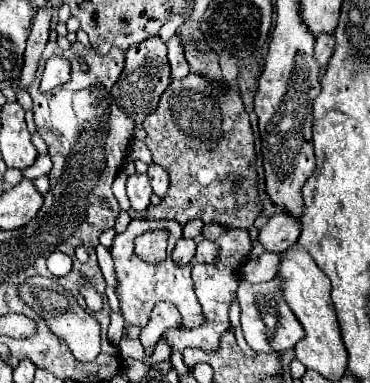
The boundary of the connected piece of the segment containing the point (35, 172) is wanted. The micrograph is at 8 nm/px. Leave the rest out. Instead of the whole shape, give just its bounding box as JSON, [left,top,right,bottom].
[23,154,51,180]

